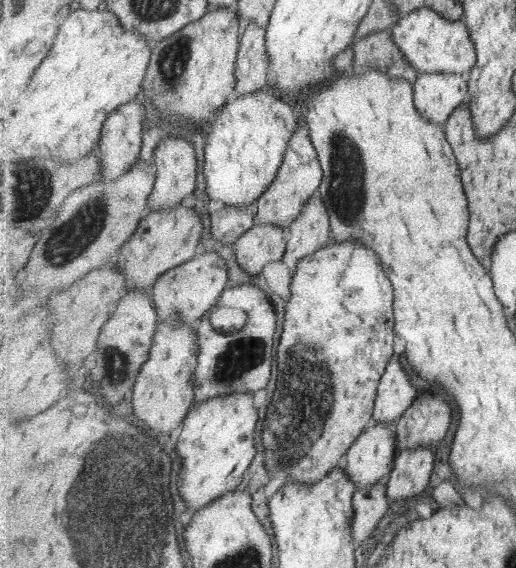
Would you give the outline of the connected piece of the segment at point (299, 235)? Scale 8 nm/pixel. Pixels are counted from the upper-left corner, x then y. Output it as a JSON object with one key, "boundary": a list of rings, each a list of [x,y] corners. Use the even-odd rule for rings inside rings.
{"boundary":[[[312,196],[300,215],[289,227],[289,240],[283,260],[290,266],[294,277],[298,262],[312,255],[332,241],[331,217],[322,196]]]}

